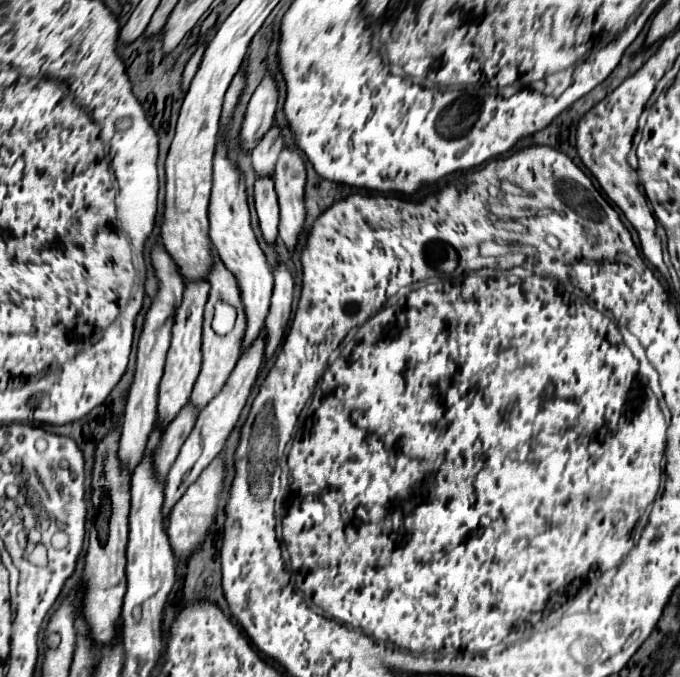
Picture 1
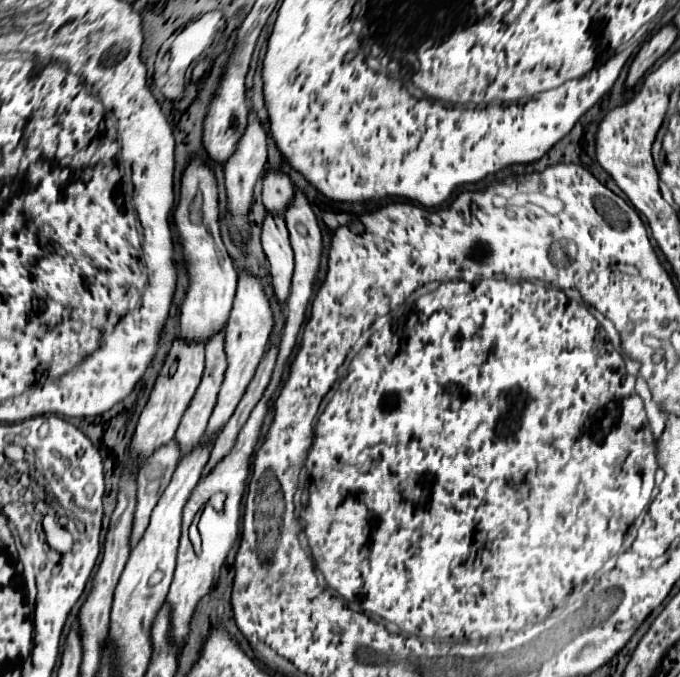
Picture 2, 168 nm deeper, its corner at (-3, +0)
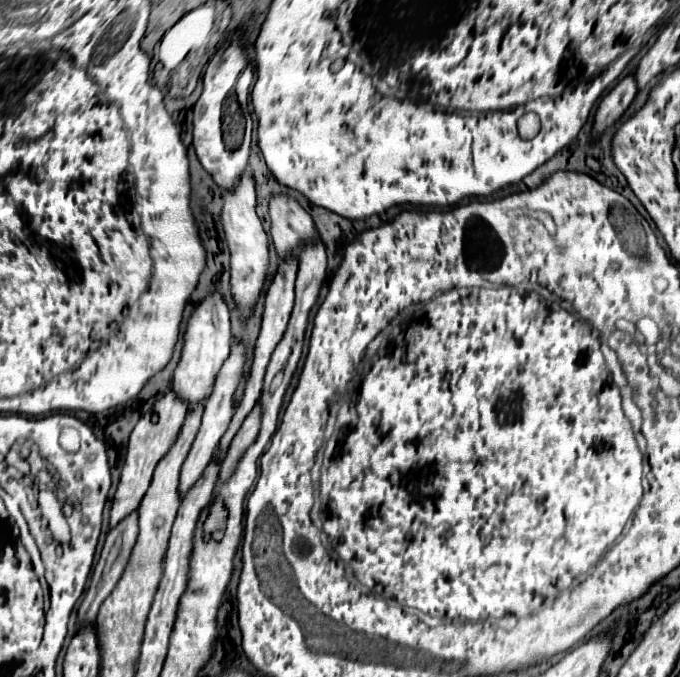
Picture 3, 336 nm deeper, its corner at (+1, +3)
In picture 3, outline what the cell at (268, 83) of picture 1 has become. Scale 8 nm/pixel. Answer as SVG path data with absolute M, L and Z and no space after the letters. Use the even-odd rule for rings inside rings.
M243 172L237 186L233 190L223 192L223 210L221 222L225 230L225 240L231 254L231 294L243 310L247 318L251 314L251 306L257 302L259 292L265 284L265 272L269 266L269 248L267 248L267 234L261 226L259 216L255 214L255 180L251 172Z

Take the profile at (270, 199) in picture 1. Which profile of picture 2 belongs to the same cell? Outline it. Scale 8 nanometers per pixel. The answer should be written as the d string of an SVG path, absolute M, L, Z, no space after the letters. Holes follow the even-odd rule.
M267 213L261 233L263 249L269 259L269 273L273 277L273 293L281 305L287 305L291 277L293 277L293 249L289 245L289 233L283 217L275 217Z

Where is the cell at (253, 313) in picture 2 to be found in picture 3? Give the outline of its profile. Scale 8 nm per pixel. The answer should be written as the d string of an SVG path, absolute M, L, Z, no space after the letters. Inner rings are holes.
M233 342L227 360L223 362L221 370L217 372L213 392L211 392L211 396L207 398L199 434L197 434L193 446L191 446L191 452L189 452L187 460L183 462L181 480L179 480L179 490L181 490L181 494L187 492L187 490L195 484L195 480L201 476L201 472L205 470L205 466L211 462L211 458L213 458L213 454L215 454L215 450L217 450L217 446L219 446L221 436L227 432L227 428L229 428L229 424L231 424L231 416L235 414L235 400L233 400L233 398L235 398L235 390L237 390L237 386L239 386L239 380L241 380L241 376L243 376L245 360L247 360L247 350L245 350L243 342Z

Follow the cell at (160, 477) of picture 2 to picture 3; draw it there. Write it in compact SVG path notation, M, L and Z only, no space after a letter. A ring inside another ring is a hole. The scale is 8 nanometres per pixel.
M137 510L131 512L131 516L125 516L115 528L109 530L107 540L105 540L105 546L103 546L103 552L101 552L101 558L99 558L95 570L93 570L89 588L87 588L87 592L83 596L83 602L81 602L79 610L77 610L77 630L83 628L83 626L89 626L91 622L95 622L95 616L97 616L99 606L103 604L103 600L111 594L111 590L115 588L115 584L123 576L123 568L129 562L129 556L131 556L133 544L137 540L137 534L139 534L139 516L137 516Z

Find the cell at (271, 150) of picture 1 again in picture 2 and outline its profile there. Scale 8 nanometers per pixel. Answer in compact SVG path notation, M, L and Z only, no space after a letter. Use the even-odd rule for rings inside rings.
M271 171L263 179L263 203L269 213L283 215L293 201L293 185L287 175Z

